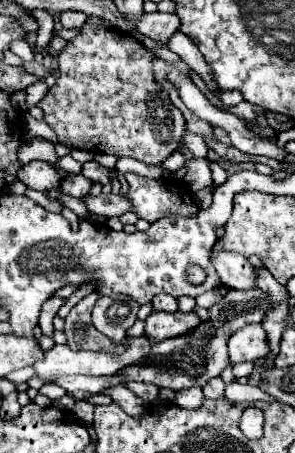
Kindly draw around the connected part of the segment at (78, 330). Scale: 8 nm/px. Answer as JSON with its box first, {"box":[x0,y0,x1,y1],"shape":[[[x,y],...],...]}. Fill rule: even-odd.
{"box":[63,292,123,352],"shape":[[[91,292],[67,314],[63,332],[67,334],[67,346],[71,350],[109,350],[109,352],[123,350],[113,346],[113,342],[105,334],[101,334],[95,326],[91,326],[91,310],[97,298],[99,294]]]}

